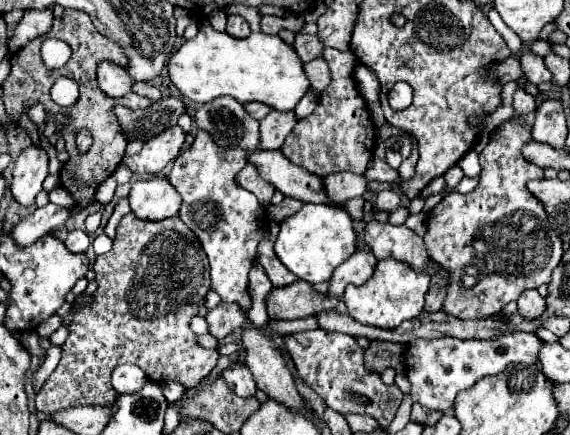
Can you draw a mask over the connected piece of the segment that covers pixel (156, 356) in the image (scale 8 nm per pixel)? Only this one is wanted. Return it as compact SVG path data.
M134 213L122 217L112 249L98 255L92 265L96 273L94 281L98 285L92 293L92 303L84 305L80 311L76 309L76 303L72 303L72 311L62 317L62 325L70 329L70 335L62 345L62 359L58 367L36 395L38 411L56 413L78 405L112 405L118 393L110 385L110 373L120 363L138 365L154 383L164 383L166 379L176 381L186 391L198 387L200 381L216 367L218 353L198 347L196 335L190 331L190 319L204 305L204 295L210 289L210 267L206 255L188 227L164 227L166 221L170 219L154 223L142 221Z

